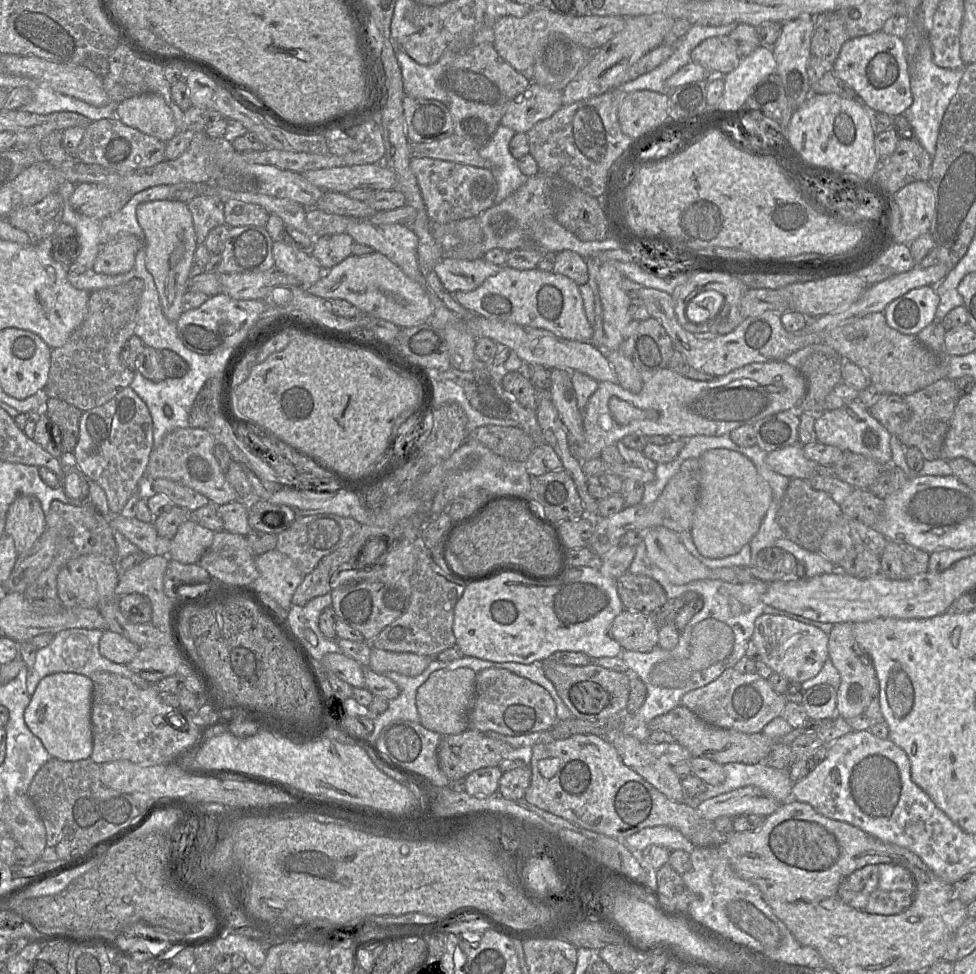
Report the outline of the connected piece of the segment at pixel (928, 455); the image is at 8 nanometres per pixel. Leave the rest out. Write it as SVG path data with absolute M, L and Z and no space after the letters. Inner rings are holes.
M941 378L933 384L904 396L911 409L911 416L904 424L901 433L897 437L905 447L916 447L921 451L925 460L941 458L943 446L954 409L960 399L955 380Z

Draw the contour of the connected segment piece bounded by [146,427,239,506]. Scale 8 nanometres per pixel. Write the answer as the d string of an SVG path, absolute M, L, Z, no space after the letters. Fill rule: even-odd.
M178 428L169 432L162 443L152 449L146 467L146 485L158 478L168 479L197 491L210 503L220 506L239 500L239 495L226 478L214 455L216 440L204 428Z

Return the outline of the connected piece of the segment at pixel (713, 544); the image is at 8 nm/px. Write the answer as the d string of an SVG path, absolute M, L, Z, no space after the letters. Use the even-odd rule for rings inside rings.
M712 449L698 458L698 502L691 537L701 555L720 559L737 554L759 530L772 490L746 456L729 449Z

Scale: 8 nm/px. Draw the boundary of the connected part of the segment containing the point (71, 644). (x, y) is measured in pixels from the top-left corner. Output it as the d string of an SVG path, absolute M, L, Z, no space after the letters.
M70 628L55 634L53 641L36 652L35 663L28 670L27 692L30 696L35 692L38 683L47 675L69 672L90 677L94 672L109 672L130 679L140 688L147 688L150 683L131 672L127 665L114 663L104 658L99 652L99 641L103 635L100 629Z

